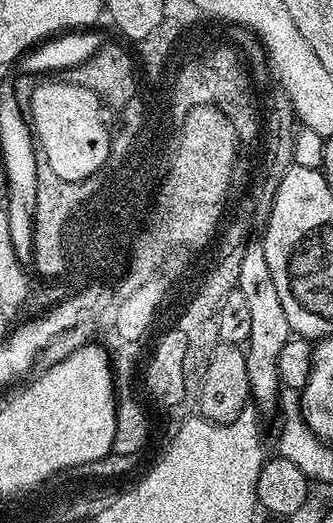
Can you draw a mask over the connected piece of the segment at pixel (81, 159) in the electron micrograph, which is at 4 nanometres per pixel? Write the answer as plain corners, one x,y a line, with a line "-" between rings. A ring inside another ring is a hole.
48,80
39,81
42,83
31,92
30,102
28,98
28,118
32,123
32,133
44,156
48,156
48,164
52,172
56,172
56,176
60,176
63,180
80,182
96,173
109,158
111,131
108,126
106,128
106,122
102,119
104,107
88,88
80,88
65,80
44,81

